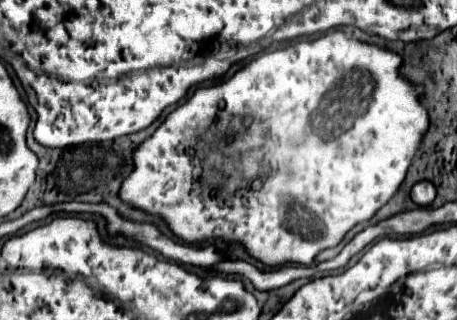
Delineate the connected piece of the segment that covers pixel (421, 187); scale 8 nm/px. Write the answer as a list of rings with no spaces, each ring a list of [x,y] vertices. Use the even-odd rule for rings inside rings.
[[[420,181],[420,183],[416,183],[416,185],[412,187],[410,197],[412,197],[412,201],[414,201],[416,205],[426,207],[426,205],[430,205],[430,203],[434,201],[436,189],[434,189],[434,185],[432,185],[430,181]]]

